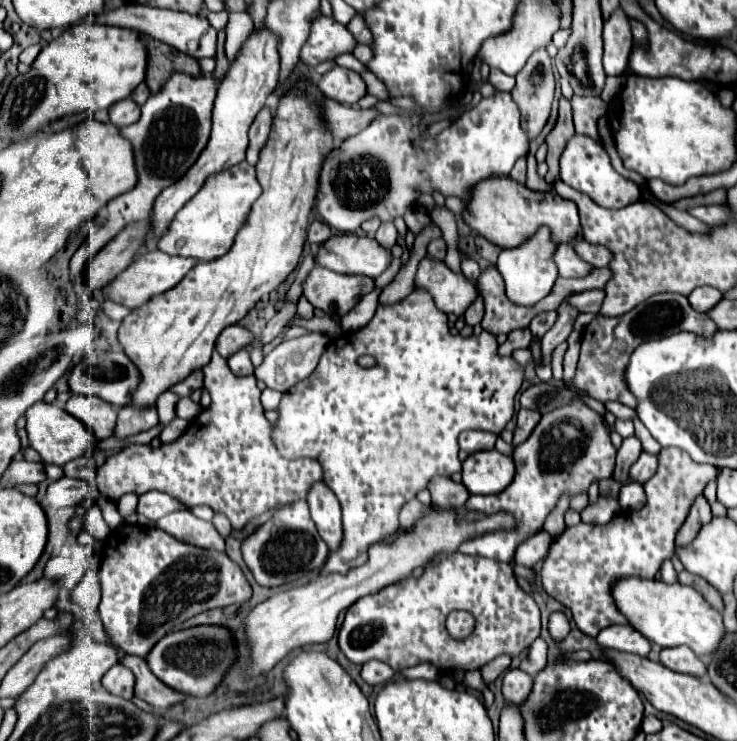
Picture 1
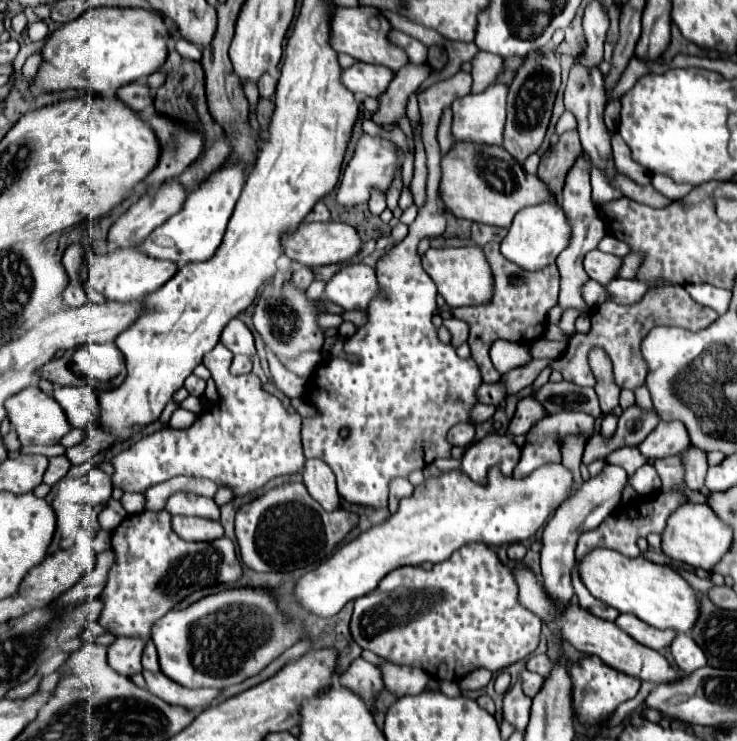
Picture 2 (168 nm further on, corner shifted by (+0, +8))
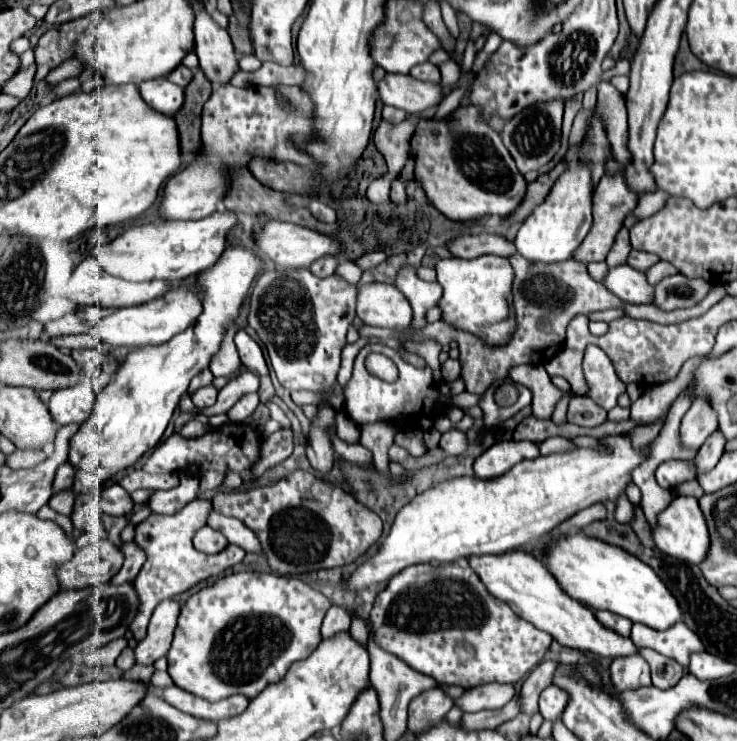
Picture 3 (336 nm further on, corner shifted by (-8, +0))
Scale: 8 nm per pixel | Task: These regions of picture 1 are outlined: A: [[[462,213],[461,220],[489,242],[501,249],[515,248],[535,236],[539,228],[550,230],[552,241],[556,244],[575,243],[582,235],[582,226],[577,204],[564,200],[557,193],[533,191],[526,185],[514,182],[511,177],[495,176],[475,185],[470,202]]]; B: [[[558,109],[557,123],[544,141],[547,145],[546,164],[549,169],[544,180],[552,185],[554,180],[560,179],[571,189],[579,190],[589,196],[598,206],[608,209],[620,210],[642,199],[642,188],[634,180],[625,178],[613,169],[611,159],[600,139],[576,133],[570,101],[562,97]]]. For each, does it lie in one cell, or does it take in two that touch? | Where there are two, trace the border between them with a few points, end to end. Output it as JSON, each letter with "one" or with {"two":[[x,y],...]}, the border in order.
{"A":"one","B":{"two":[[576,133],[566,142],[560,153],[558,159],[558,175],[560,178]]}}

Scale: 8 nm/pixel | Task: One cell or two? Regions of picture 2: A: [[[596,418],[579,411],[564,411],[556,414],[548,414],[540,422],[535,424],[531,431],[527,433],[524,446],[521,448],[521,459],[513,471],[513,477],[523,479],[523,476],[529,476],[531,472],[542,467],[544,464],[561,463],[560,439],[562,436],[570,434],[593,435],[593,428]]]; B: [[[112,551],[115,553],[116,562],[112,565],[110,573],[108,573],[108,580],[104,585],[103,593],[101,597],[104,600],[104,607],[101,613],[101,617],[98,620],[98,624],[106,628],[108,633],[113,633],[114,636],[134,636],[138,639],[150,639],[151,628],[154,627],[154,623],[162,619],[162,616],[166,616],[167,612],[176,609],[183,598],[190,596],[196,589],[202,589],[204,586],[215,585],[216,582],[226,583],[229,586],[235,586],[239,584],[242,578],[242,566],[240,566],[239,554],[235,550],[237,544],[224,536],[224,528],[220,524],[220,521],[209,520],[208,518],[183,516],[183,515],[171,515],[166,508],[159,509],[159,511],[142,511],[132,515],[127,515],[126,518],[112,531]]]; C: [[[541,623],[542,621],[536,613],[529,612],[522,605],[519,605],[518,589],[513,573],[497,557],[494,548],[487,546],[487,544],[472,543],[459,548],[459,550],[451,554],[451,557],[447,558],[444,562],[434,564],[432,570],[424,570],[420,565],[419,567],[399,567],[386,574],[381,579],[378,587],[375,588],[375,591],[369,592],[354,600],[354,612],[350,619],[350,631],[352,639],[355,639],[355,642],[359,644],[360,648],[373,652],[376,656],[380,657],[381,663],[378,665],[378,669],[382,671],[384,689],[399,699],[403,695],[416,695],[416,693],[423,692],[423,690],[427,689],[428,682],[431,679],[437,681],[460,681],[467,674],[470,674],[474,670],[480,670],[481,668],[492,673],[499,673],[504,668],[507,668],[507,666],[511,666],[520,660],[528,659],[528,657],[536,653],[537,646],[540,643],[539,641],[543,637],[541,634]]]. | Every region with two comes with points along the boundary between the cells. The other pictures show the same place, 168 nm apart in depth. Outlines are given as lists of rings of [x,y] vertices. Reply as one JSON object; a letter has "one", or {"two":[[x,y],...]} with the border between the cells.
{"A":"one","B":{"two":[[172,515],[172,529],[187,541],[204,542],[223,536]]},"C":{"two":[[381,660],[386,659],[392,663],[420,667],[431,678]]}}

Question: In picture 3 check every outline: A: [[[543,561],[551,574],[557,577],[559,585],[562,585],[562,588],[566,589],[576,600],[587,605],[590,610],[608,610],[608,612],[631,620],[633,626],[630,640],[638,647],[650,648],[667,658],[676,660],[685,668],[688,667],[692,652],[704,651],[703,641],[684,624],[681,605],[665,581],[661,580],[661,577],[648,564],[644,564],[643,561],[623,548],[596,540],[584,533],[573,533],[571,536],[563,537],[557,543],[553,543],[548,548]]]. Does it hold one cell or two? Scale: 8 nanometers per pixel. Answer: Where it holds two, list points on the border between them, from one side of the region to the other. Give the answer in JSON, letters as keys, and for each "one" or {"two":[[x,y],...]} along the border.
{"A":{"two":[[683,622],[679,621],[665,630],[656,629],[640,622],[633,623]]}}

